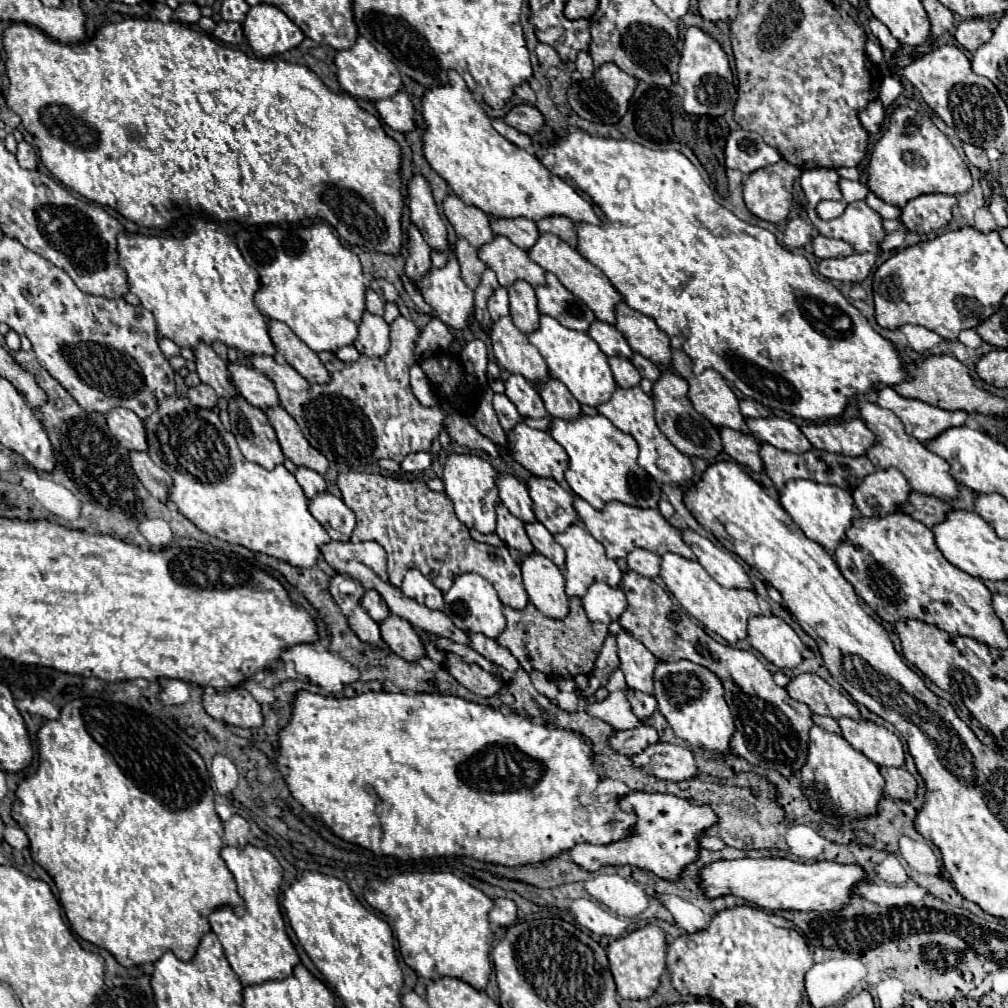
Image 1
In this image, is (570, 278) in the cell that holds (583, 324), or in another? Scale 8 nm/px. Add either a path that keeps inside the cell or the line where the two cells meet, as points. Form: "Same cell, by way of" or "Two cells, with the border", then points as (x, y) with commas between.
Two cells, with the border (546, 271), (555, 274), (559, 282), (569, 292), (572, 292), (593, 310), (596, 319)

